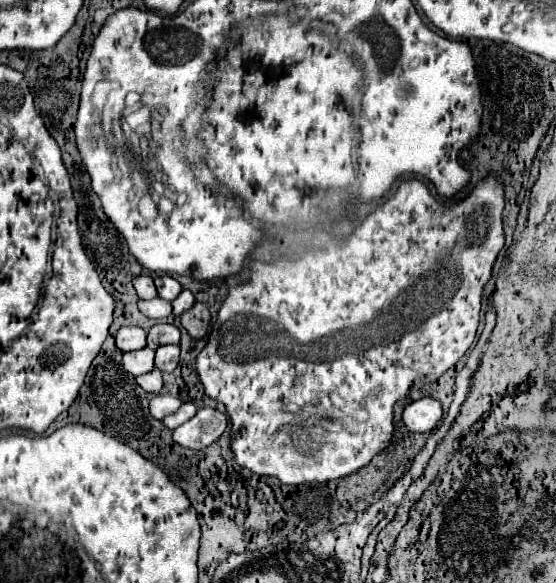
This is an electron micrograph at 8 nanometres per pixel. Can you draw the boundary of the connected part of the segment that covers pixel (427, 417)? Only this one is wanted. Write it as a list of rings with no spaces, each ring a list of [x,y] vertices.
[[[434,397],[412,401],[404,409],[404,425],[414,433],[430,433],[442,419],[442,405]]]

